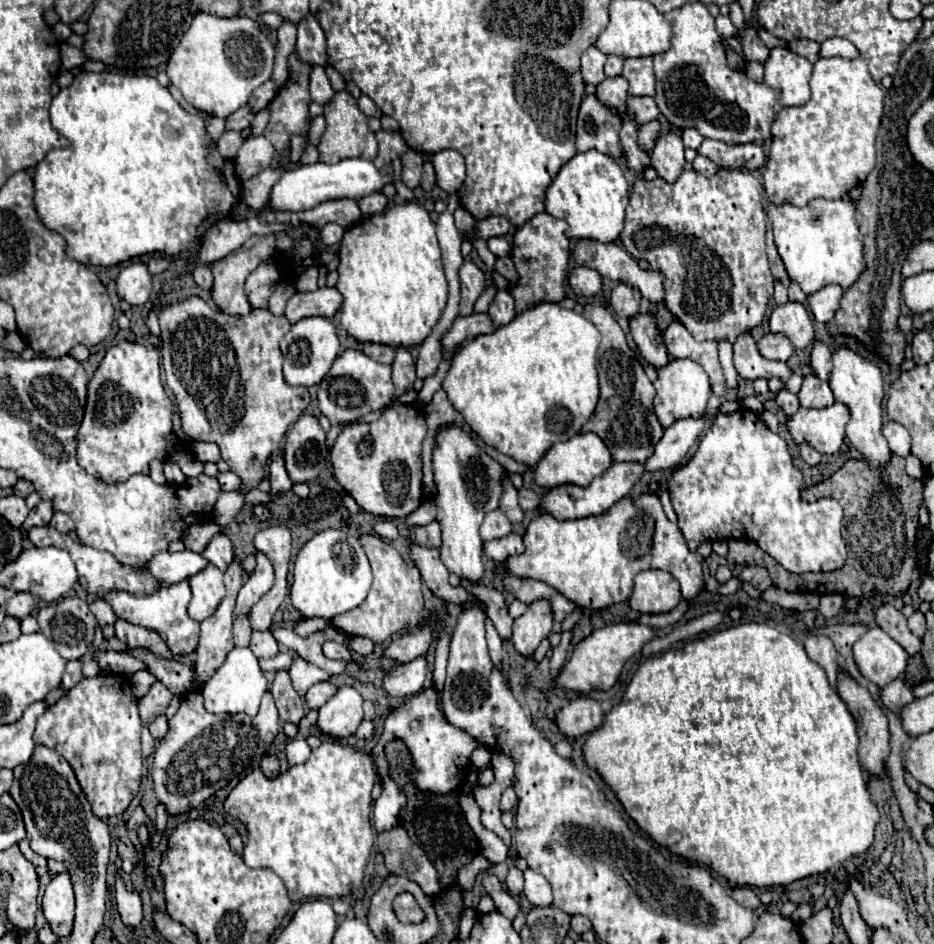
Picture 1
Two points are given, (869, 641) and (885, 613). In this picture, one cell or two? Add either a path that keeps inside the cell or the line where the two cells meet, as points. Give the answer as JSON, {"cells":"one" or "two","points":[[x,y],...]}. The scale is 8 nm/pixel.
{"cells":"two","points":[[878,626],[896,640],[909,654],[909,657]]}

